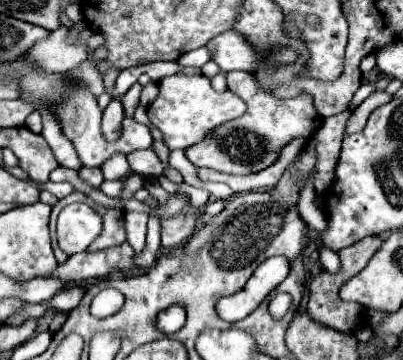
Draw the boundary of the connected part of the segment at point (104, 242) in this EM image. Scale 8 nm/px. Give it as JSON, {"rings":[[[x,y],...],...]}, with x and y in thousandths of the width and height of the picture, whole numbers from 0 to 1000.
{"rings":[[[238,567],[238,589],[253,600],[253,644],[248,656],[218,683],[218,700],[298,683],[313,672],[313,639],[308,639],[308,589],[303,583],[278,583],[278,578],[253,578]]]}

